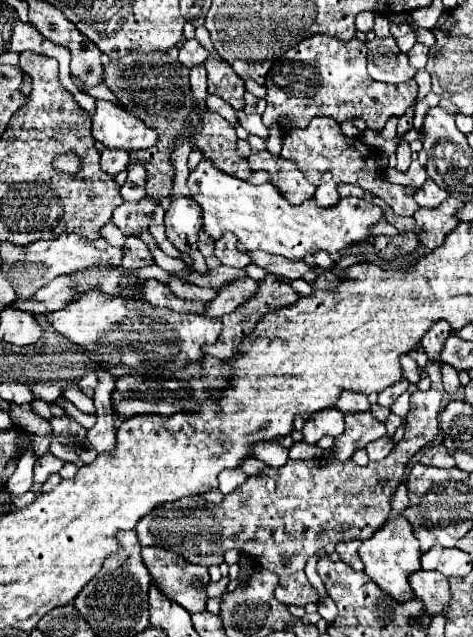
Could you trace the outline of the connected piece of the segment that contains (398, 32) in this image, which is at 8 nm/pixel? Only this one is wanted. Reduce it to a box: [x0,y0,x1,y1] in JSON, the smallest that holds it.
[390,25,418,53]

